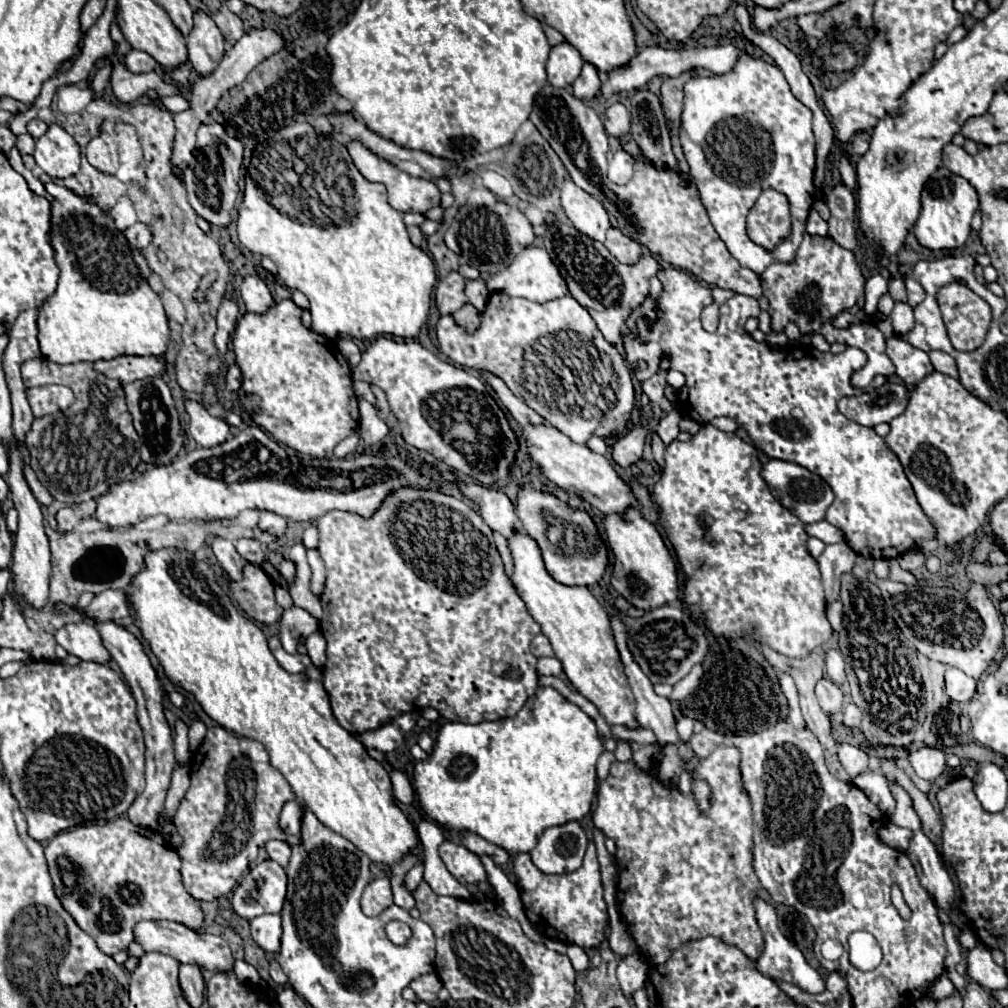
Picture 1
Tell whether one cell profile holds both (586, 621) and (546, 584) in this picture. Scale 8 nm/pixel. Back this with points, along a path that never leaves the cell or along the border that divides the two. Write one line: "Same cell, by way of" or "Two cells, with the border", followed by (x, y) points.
Same cell, by way of (559, 613)

